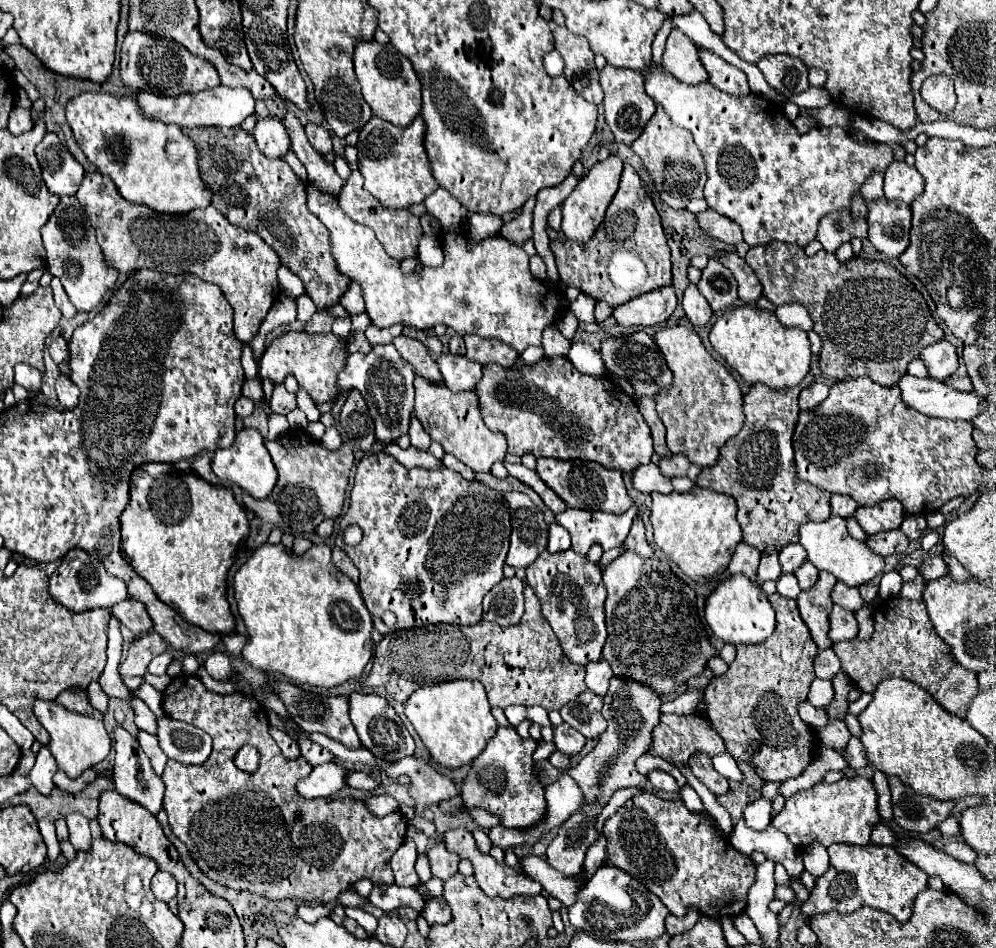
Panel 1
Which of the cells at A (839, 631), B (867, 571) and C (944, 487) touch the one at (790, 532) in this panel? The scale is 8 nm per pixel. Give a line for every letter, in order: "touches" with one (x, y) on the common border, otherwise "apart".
A: apart
B: touches (810, 521)
C: touches (795, 462)

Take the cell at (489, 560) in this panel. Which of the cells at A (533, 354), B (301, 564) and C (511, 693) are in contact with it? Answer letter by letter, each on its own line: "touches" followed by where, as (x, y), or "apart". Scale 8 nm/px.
A: apart
B: touches (365, 605)
C: touches (434, 624)

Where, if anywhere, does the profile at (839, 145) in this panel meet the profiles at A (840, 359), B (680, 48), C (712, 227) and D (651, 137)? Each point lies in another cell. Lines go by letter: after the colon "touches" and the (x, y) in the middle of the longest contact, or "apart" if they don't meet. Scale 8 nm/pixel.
A: touches (773, 241)
B: touches (679, 79)
C: touches (729, 219)
D: touches (693, 141)

